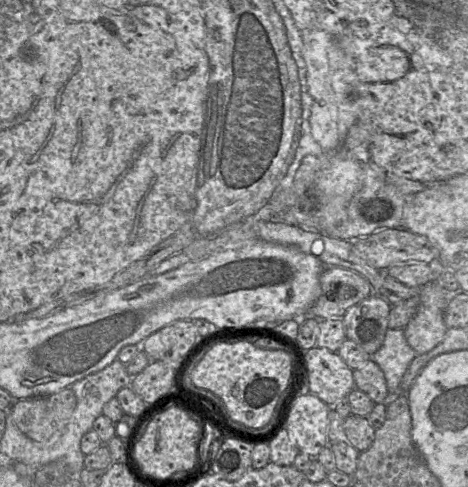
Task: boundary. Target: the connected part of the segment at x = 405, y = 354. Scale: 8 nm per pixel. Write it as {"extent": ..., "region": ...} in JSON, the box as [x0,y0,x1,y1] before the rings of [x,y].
{"extent":[371,329,416,393],"region":[[[403,329],[387,330],[382,346],[371,355],[371,360],[382,369],[390,393],[399,389],[407,368],[416,356]]]}

